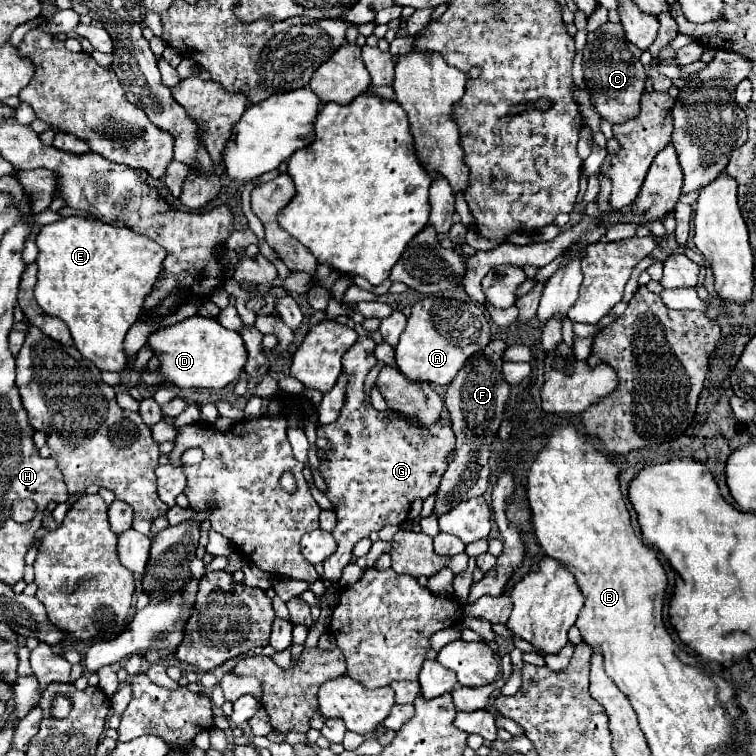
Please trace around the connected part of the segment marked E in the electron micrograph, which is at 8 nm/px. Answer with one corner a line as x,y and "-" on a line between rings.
65,217
57,223
43,225
35,243
39,247
39,257
37,257
39,273
35,285
35,299
39,307
45,313
59,317
67,323
75,347
101,371
121,373
129,369
131,359
123,349
123,339
129,327
143,313
143,303
163,273
163,259
167,255
165,249
157,245
153,239
139,235
131,229
117,229
107,223
91,221
83,217

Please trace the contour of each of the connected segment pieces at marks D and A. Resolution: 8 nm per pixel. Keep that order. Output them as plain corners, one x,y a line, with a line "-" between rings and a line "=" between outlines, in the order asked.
193,315
181,323
159,329
149,337
149,345
161,359
159,373
183,389
223,389
237,381
247,363
247,349
237,331
225,329
217,319
=
425,297
411,309
407,327
395,347
395,363
409,381
427,381
439,387
449,385
461,365
491,341
491,325
485,307
457,299

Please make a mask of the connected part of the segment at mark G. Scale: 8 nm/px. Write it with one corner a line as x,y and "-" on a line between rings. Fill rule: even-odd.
359,337
359,341
345,353
343,357
343,373
347,375
345,405
335,423
317,427
317,435
329,441
329,447
323,449
325,459
319,463
319,473
327,485
325,495
329,497
333,511
337,515
337,525
333,529
337,551
323,561
325,571
321,575
321,579
329,583
339,581
343,567
351,561
351,549
359,539
369,537
369,533
373,531
381,531
385,525
401,525
403,521
407,521
409,509
415,499
425,501
429,495
437,491
439,481
447,469
447,457
455,449
455,433
449,421
439,419
433,425
425,427
405,417
403,413
393,413
393,409
377,411
373,405
365,403
365,377
371,371
371,367
377,363
373,349
375,349
375,341
371,337

